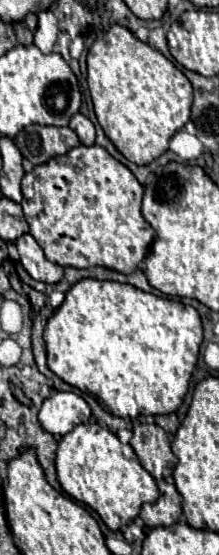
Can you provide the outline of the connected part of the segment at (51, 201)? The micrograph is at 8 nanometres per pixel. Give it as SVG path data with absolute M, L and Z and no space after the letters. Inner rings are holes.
M80 144L74 150L66 152L64 156L52 158L42 166L34 166L34 170L24 176L22 210L26 222L30 224L30 234L42 246L44 256L50 262L62 268L74 266L82 270L102 266L108 270L116 270L120 274L132 274L146 258L156 234L140 214L142 192L144 190L140 182L134 178L134 174L124 164L114 160L104 148L96 144L94 146Z

